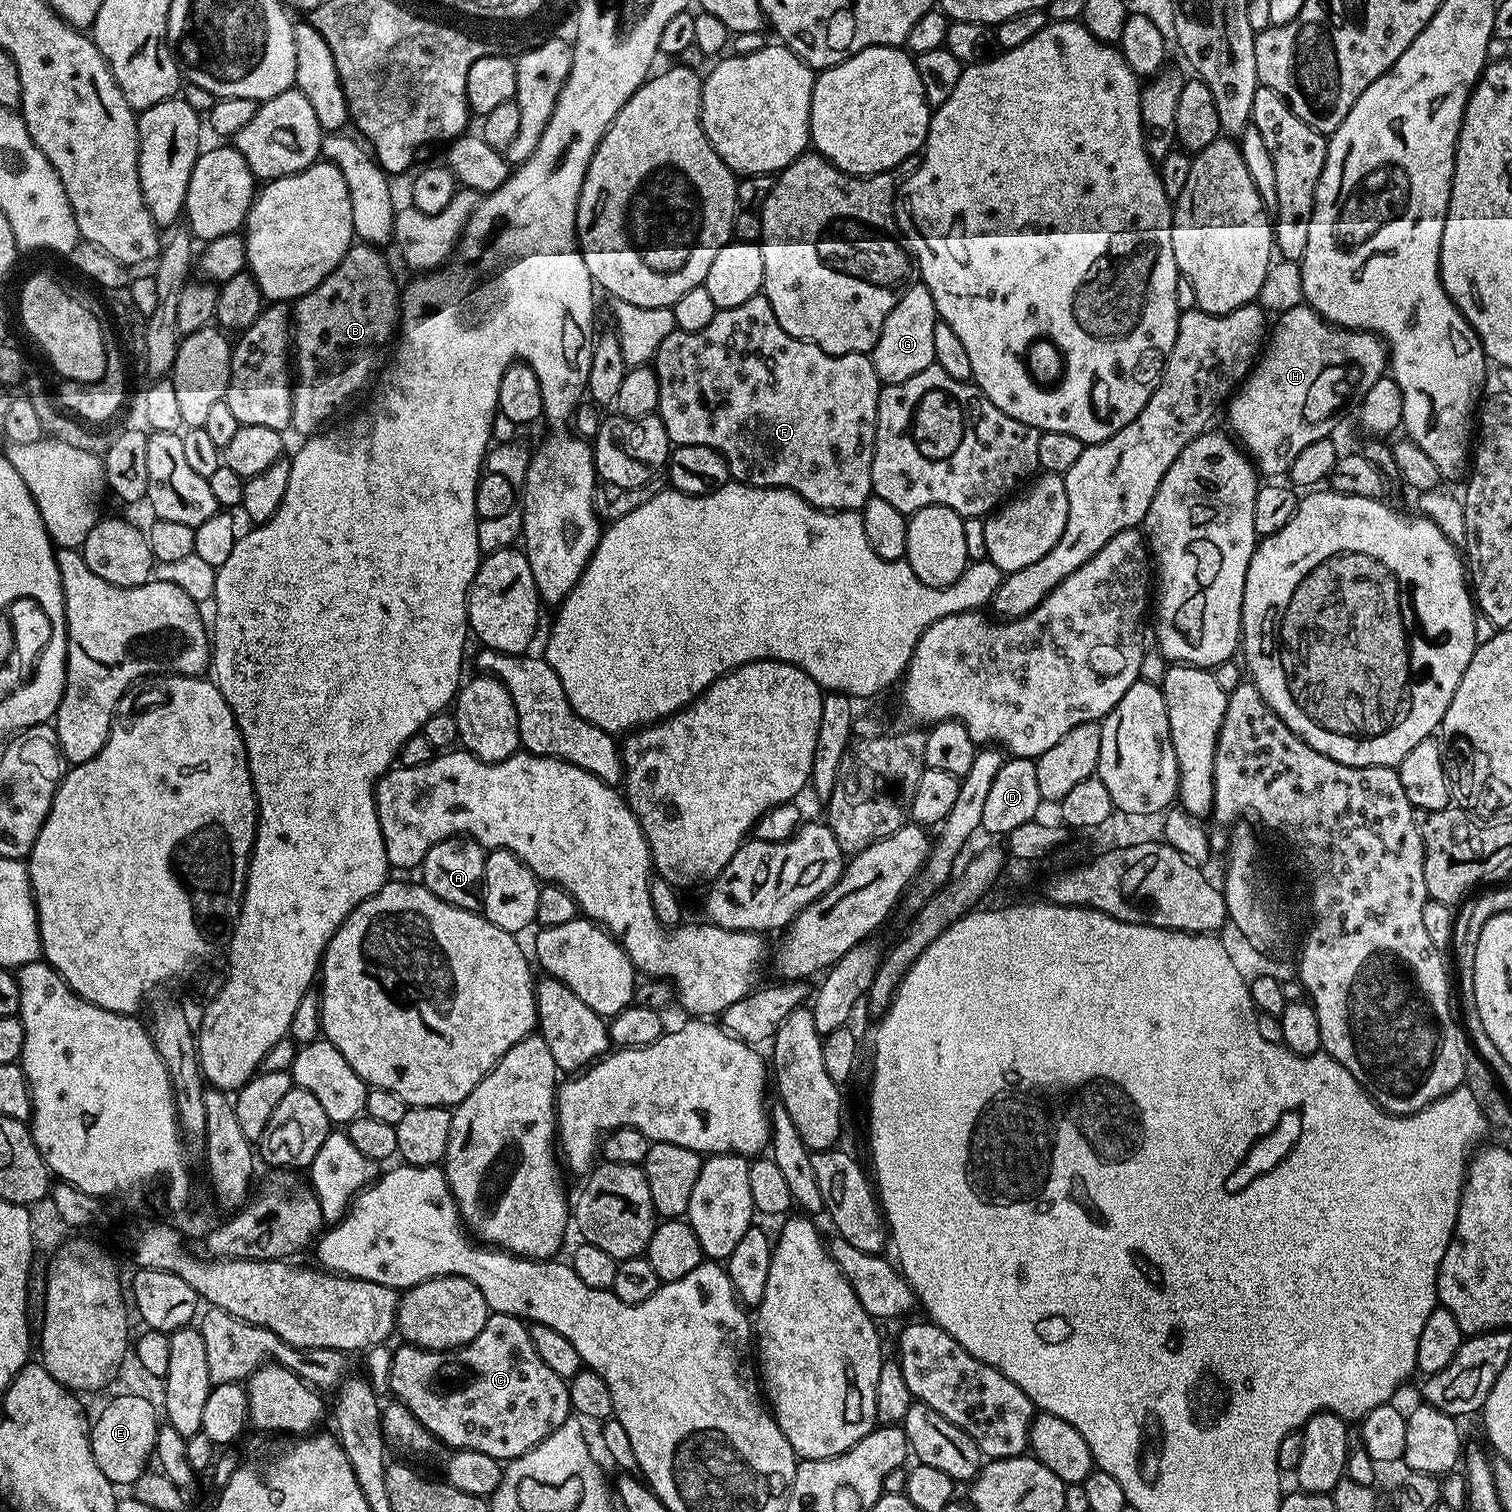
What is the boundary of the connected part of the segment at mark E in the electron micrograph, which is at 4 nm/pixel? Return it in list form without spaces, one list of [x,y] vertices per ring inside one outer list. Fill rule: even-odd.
[[[116,1396],[90,1424],[94,1462],[112,1485],[132,1484],[143,1477],[156,1450],[156,1435],[161,1421],[156,1420],[158,1408],[144,1396]]]

